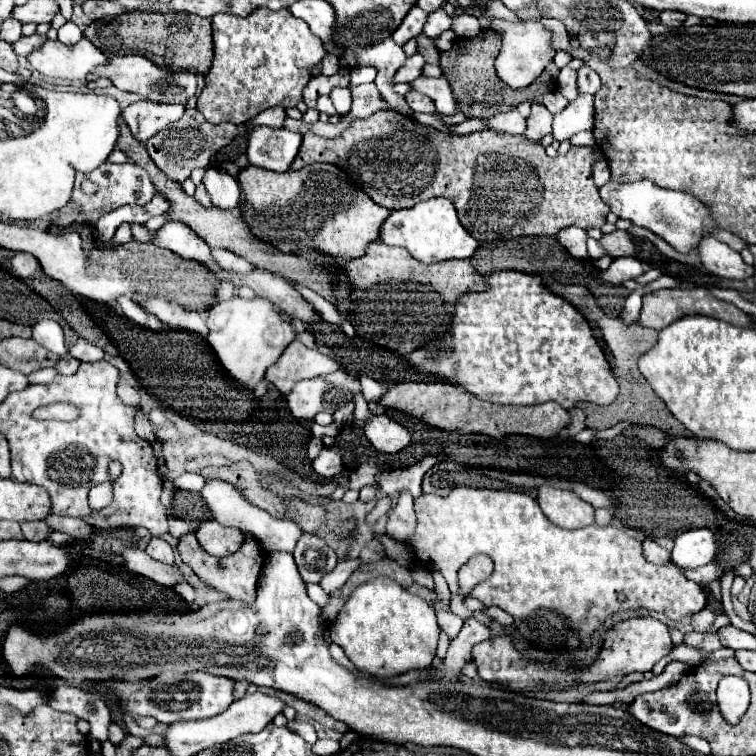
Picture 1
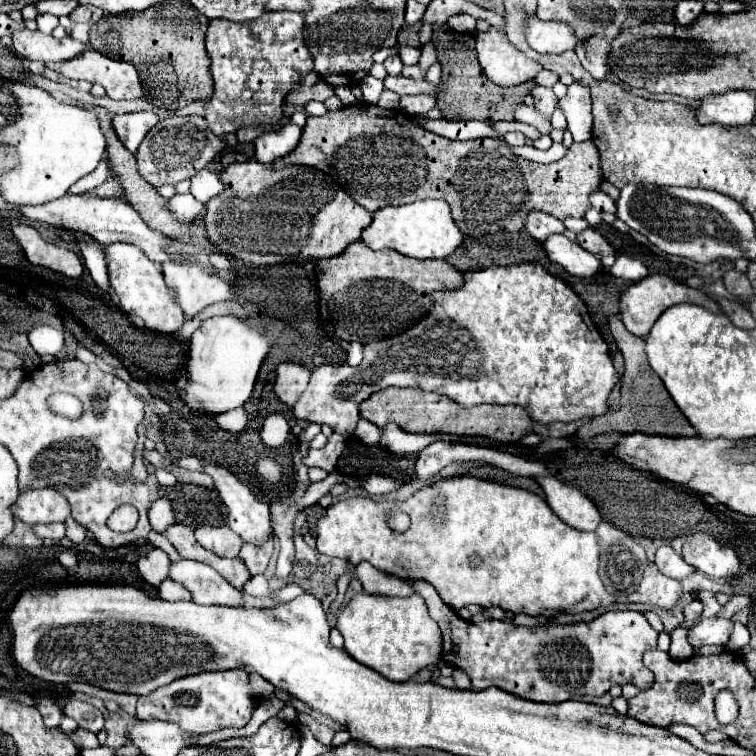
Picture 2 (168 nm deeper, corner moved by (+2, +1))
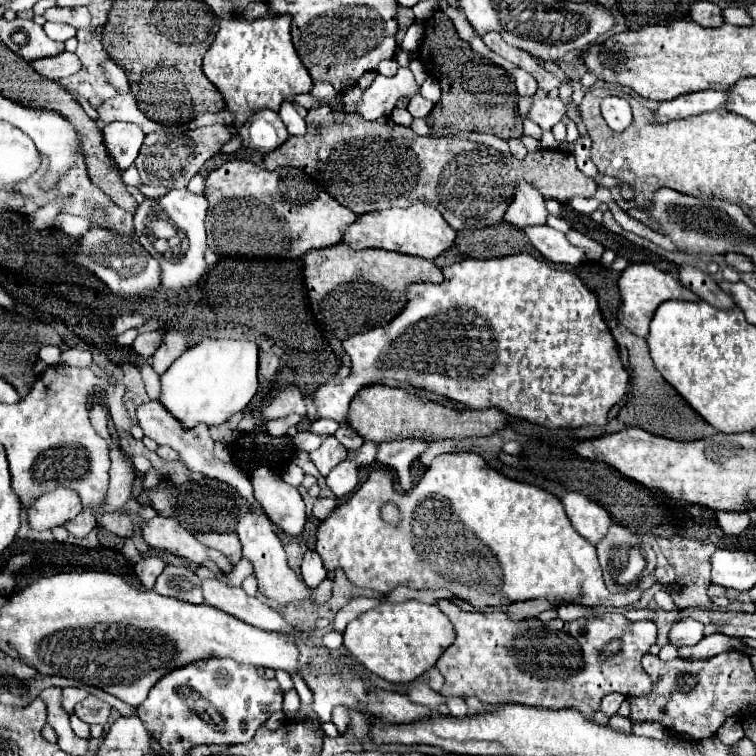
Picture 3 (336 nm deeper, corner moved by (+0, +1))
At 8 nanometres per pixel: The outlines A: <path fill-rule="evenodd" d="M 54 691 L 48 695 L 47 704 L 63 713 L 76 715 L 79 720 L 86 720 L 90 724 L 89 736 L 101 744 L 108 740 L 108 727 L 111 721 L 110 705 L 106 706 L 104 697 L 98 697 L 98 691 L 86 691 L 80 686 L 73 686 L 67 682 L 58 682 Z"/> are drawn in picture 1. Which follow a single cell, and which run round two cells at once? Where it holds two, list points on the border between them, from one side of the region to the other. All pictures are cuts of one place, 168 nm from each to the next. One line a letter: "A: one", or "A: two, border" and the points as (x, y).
A: one

